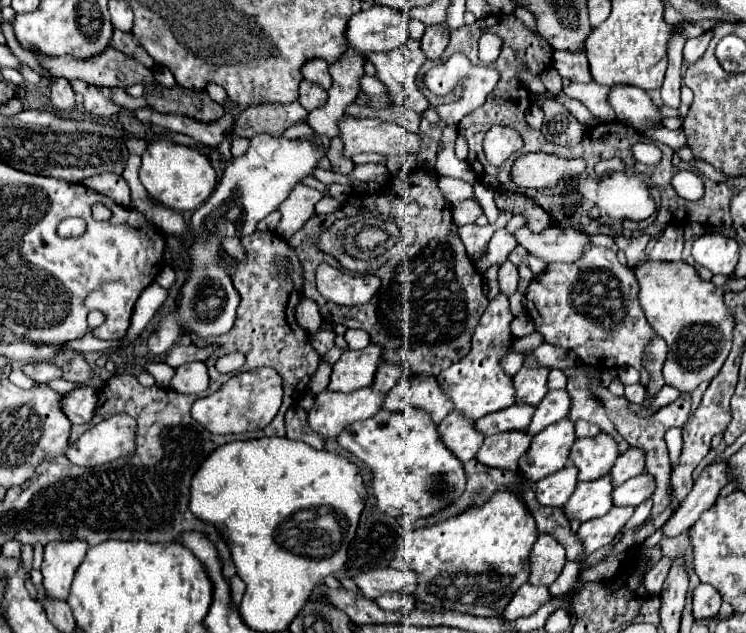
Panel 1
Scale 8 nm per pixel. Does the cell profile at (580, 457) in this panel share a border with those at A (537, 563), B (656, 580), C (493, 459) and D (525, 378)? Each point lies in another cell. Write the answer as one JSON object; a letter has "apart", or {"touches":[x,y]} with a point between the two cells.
{"A":"apart","B":"apart","C":"apart","D":"apart"}

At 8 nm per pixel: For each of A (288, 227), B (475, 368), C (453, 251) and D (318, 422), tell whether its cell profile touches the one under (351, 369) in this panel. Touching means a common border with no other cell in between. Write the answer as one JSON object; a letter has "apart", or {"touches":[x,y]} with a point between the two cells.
{"A":"apart","B":"apart","C":{"touches":[381,346]},"D":{"touches":[348,391]}}

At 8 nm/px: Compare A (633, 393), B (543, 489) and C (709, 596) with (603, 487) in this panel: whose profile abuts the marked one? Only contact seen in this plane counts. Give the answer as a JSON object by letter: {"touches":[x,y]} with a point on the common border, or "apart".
{"A":"apart","B":{"touches":[571,495]},"C":"apart"}

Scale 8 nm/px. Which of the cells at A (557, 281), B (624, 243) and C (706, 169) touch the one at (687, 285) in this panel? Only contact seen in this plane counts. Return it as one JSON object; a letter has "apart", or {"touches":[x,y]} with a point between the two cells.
{"A":{"touches":[640,304]},"B":{"touches":[639,263]},"C":"apart"}

